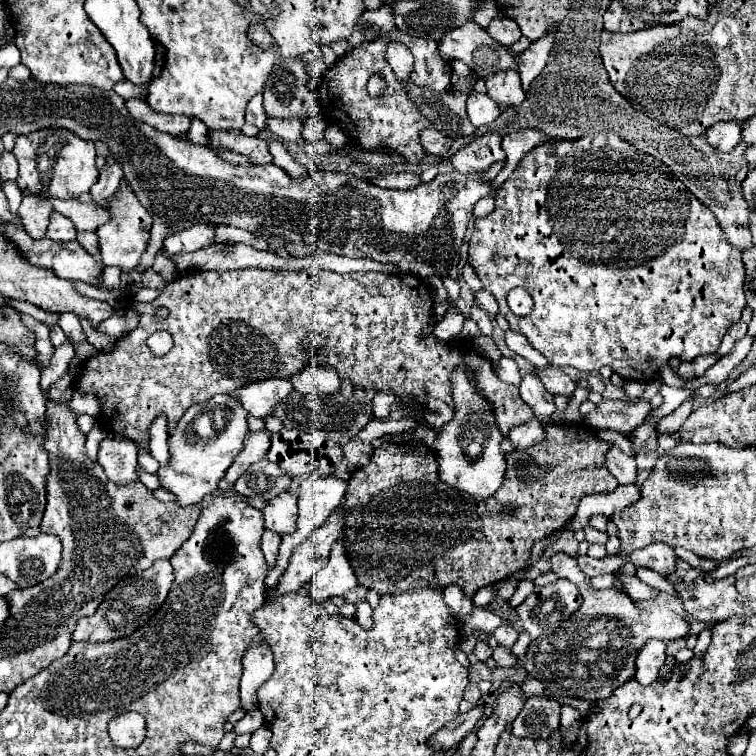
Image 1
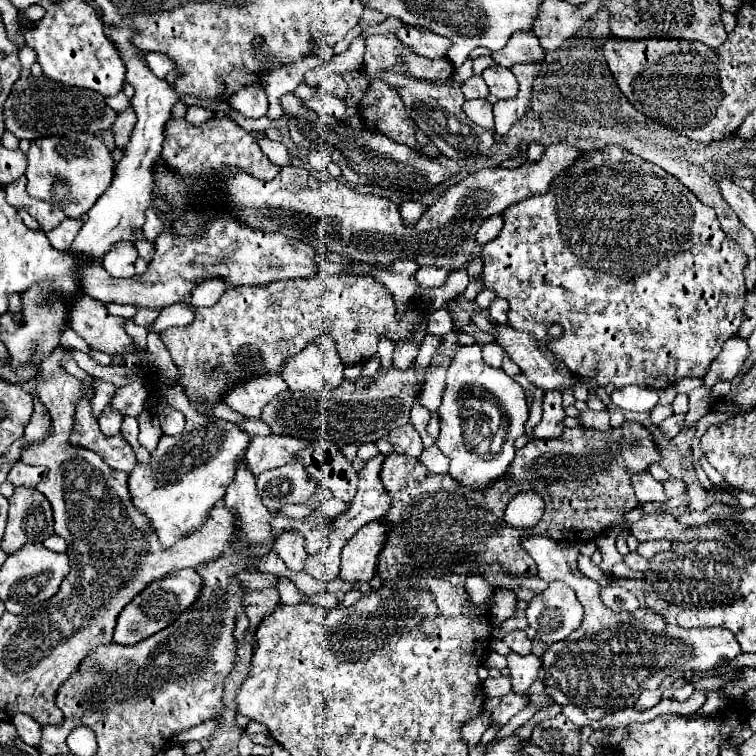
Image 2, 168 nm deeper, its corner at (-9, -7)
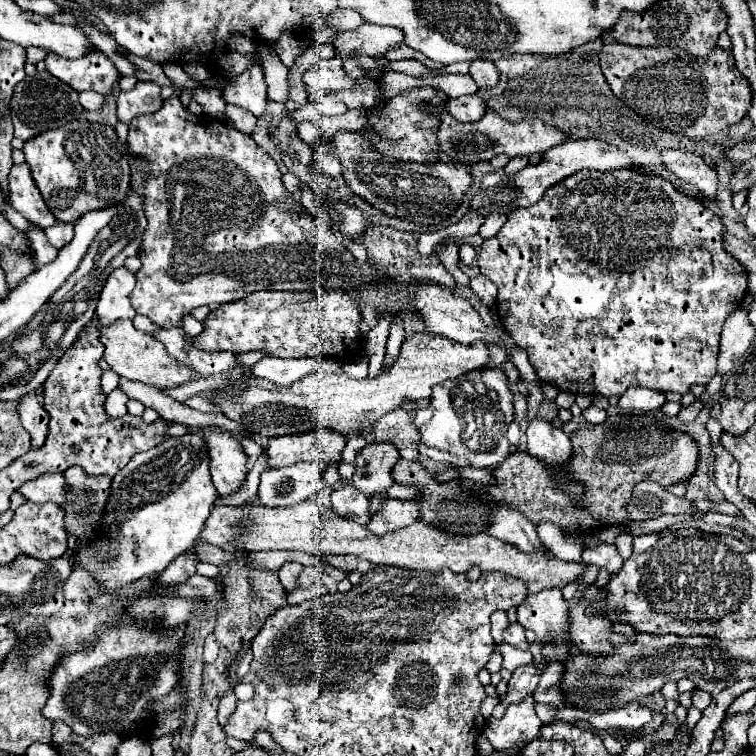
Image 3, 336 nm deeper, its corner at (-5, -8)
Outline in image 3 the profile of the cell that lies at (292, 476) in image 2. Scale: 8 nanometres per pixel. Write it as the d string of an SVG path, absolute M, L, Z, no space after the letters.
M314 461L314 463L296 463L290 467L282 469L268 469L260 475L260 485L258 485L258 499L266 507L290 507L296 505L316 493L318 481L324 475L324 461Z

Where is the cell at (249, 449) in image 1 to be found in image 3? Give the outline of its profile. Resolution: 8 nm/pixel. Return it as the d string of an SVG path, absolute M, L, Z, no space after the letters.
M314 429L312 433L304 433L304 435L284 435L284 437L272 437L266 441L264 447L264 455L268 457L268 467L270 469L280 469L280 467L288 467L300 461L340 461L340 453L346 445L346 435L338 435L330 429Z

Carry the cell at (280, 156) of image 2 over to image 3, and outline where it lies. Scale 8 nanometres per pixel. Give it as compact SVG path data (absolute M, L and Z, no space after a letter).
M226 105L226 117L236 125L236 129L244 135L252 135L256 127L256 117L236 105Z

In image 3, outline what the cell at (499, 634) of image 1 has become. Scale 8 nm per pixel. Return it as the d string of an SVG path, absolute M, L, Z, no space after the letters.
M512 623L506 631L504 631L504 641L516 649L528 649L530 643L524 637L524 629L518 623Z

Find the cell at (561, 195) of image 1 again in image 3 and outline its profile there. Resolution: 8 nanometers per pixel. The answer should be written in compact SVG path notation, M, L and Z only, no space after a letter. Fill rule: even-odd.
M584 169L584 171L578 171L570 177L566 177L564 181L556 183L554 187L550 187L546 193L544 193L544 205L532 205L532 207L524 207L524 209L514 209L510 215L508 215L508 221L502 225L502 229L498 231L498 235L494 235L492 239L486 239L482 243L482 249L480 249L480 257L478 257L478 267L480 267L480 273L484 277L488 277L492 283L496 283L498 287L498 299L496 299L496 313L498 313L498 319L500 323L504 325L504 329L512 335L512 339L516 341L516 345L520 345L522 349L526 349L540 381L544 383L554 383L558 387L562 387L562 391L568 391L568 393L586 393L586 395L604 395L604 397L620 397L620 393L624 393L624 389L628 387L648 387L648 389L654 389L654 391L676 391L676 393L686 393L690 389L690 385L694 383L708 383L710 381L710 375L716 375L716 353L718 353L718 347L720 347L720 331L724 327L724 321L728 319L730 313L734 313L734 309L740 307L740 301L744 299L744 293L746 293L746 269L738 263L738 261L732 261L736 259L732 253L728 253L730 257L726 257L726 251L724 251L724 223L720 221L720 217L714 213L714 211L706 211L704 203L700 203L696 197L676 189L672 183L658 175L658 173L650 173L646 169L646 173L640 173L636 169L616 169L616 171L594 171L594 169ZM560 193L572 193L572 197L580 197L580 201L584 201L584 197L594 197L594 205L552 205L552 201L556 201L556 197L560 197Z

